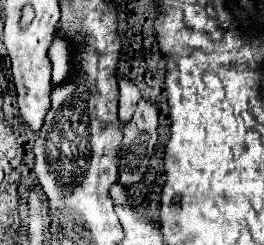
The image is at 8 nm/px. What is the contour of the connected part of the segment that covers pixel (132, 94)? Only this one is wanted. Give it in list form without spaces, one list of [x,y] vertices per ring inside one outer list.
[[[119,79],[119,89],[121,89],[121,97],[119,97],[119,121],[121,123],[127,123],[127,121],[133,119],[133,113],[137,109],[137,103],[141,99],[141,93],[127,79]]]

